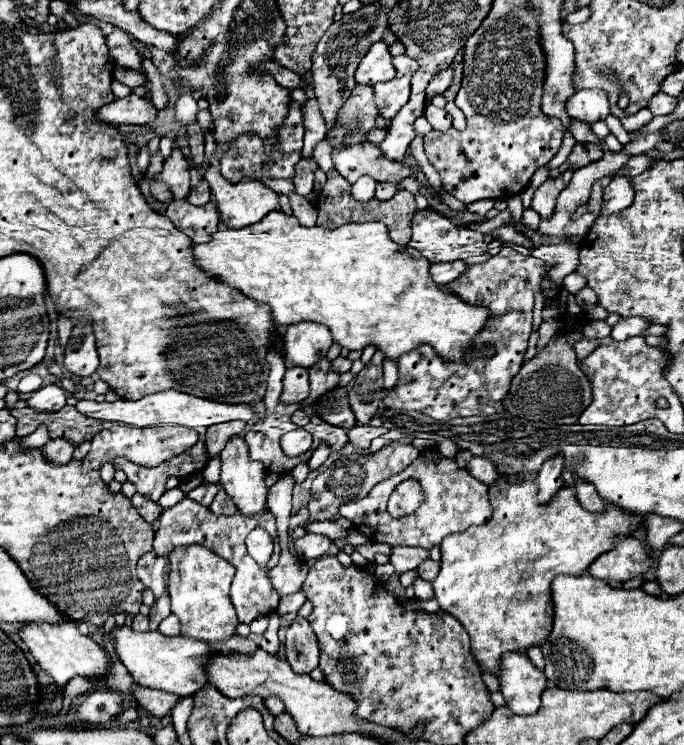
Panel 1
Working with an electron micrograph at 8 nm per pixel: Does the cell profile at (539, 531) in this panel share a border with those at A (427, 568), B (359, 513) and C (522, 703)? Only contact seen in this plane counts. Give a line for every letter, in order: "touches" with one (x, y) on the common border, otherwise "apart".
A: touches (438, 572)
B: touches (474, 524)
C: touches (502, 656)

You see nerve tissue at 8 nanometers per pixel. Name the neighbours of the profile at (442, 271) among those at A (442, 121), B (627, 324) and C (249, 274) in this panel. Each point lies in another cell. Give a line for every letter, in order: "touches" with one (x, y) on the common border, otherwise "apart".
A: apart
B: apart
C: touches (432, 278)

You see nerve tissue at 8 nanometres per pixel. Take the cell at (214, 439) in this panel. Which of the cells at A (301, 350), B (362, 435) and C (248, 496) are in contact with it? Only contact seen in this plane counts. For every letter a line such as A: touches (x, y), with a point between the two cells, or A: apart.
A: apart
B: apart
C: touches (227, 441)

